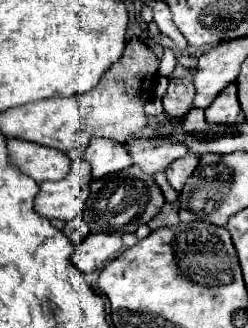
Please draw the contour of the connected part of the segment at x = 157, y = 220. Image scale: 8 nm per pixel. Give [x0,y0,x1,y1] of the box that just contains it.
[152,201,180,227]

